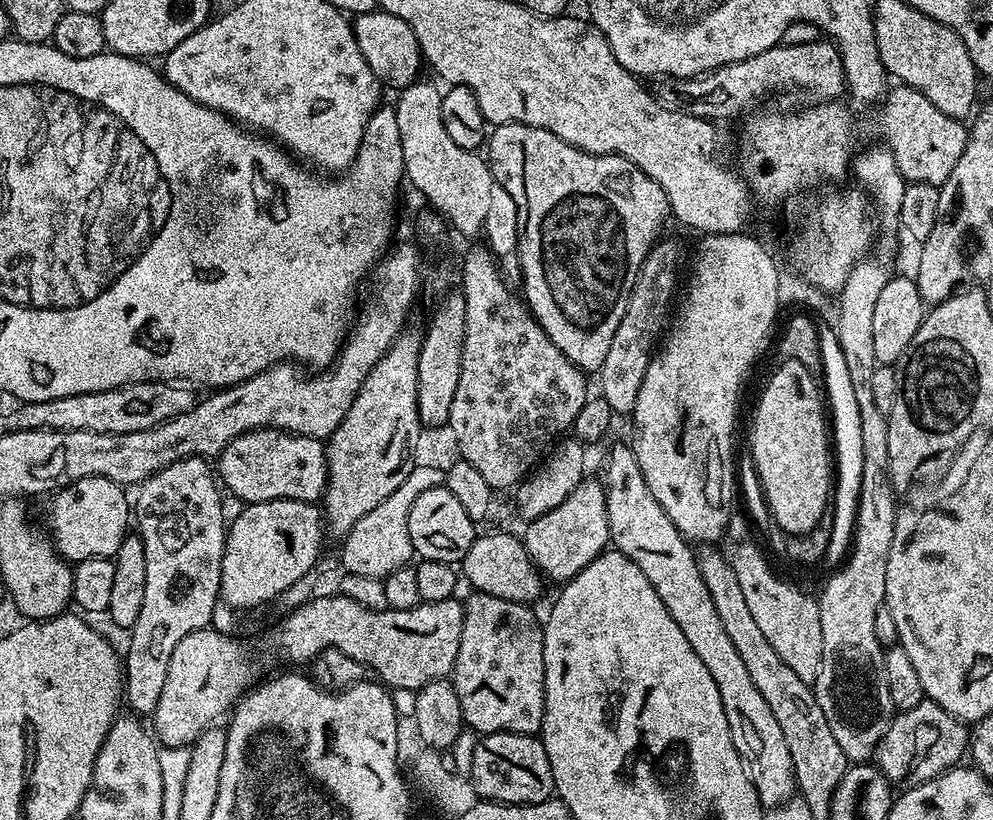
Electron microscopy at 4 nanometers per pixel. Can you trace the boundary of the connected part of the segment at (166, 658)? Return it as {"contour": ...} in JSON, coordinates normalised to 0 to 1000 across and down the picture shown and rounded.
{"contour":[[[188,556],[179,563],[175,563],[171,568],[167,568],[163,573],[159,573],[152,583],[140,591],[138,605],[135,605],[135,639],[139,645],[139,652],[145,670],[147,671],[147,734],[143,739],[143,745],[139,748],[139,759],[135,759],[135,763],[131,767],[133,776],[129,780],[129,800],[124,801],[125,812],[125,846],[124,852],[127,855],[134,870],[142,876],[152,874],[159,861],[159,851],[163,851],[163,839],[167,833],[167,817],[171,817],[171,801],[175,798],[175,788],[179,788],[179,783],[183,783],[183,778],[187,778],[187,773],[195,773],[195,768],[203,768],[210,765],[215,760],[213,750],[218,746],[218,737],[222,732],[222,696],[224,695],[224,676],[226,674],[226,655],[228,652],[228,629],[226,634],[226,615],[222,611],[223,591],[220,589],[219,582],[216,579],[213,571],[208,560],[203,556]]]}

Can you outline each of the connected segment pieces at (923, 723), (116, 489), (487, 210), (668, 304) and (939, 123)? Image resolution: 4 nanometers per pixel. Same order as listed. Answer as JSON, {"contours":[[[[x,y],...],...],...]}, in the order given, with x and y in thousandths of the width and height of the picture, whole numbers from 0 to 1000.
{"contours":[[[[933,851],[924,856],[920,866],[902,868],[899,872],[898,884],[881,915],[880,932],[899,957],[921,959],[948,946],[956,937],[964,935],[970,928],[967,927],[970,922],[972,926],[976,912],[977,893],[972,879],[961,877],[956,868],[949,866],[949,861]]],[[[92,580],[91,583],[83,583],[55,601],[51,606],[52,617],[48,622],[48,632],[52,641],[50,657],[55,663],[56,672],[69,685],[99,680],[100,678],[116,679],[119,666],[123,666],[125,655],[131,649],[131,605],[125,600],[128,599],[122,591],[116,590],[111,583]]],[[[420,96],[419,101],[410,102],[407,107],[402,109],[400,117],[403,118],[397,123],[401,144],[401,165],[405,167],[405,193],[410,223],[415,223],[433,248],[440,249],[440,251],[435,251],[442,256],[454,277],[456,273],[469,291],[475,293],[471,295],[482,294],[479,293],[482,288],[488,288],[492,293],[490,296],[493,299],[494,306],[506,323],[507,330],[513,338],[523,338],[524,272],[522,271],[522,256],[518,251],[518,241],[514,241],[514,237],[510,237],[510,232],[499,221],[494,202],[482,184],[461,178],[461,173],[453,170],[453,163],[449,163],[449,154],[445,154],[444,104],[438,96],[435,96],[436,99],[427,96]]],[[[666,291],[653,306],[651,320],[634,359],[630,383],[626,383],[626,393],[622,393],[622,402],[618,402],[618,412],[614,416],[610,441],[606,441],[602,455],[603,482],[608,483],[610,490],[614,490],[614,500],[621,509],[631,509],[640,498],[642,476],[647,476],[647,461],[651,461],[651,446],[657,439],[659,426],[674,394],[675,382],[679,376],[677,360],[681,356],[681,340],[684,337],[685,302],[677,293]]],[[[901,106],[893,109],[885,128],[889,174],[900,188],[900,198],[911,221],[949,226],[953,217],[957,217],[957,207],[961,207],[965,193],[969,193],[969,183],[973,183],[976,157],[968,148],[949,139],[949,134],[945,134],[945,129],[924,110]]]]}

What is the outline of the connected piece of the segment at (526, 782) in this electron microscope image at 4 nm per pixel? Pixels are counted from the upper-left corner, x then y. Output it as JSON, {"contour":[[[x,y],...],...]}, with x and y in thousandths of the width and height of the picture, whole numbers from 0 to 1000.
{"contour":[[[492,893],[479,905],[475,945],[482,974],[501,980],[541,980],[557,974],[560,960],[547,902],[526,893]]]}

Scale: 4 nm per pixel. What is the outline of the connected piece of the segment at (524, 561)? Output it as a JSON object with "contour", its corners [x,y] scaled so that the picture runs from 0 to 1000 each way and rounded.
{"contour":[[[491,649],[480,652],[479,660],[467,677],[465,702],[472,707],[480,722],[497,724],[497,729],[510,729],[523,737],[535,738],[536,732],[544,727],[546,699],[528,668],[528,660],[523,652],[515,654],[512,649]]]}

